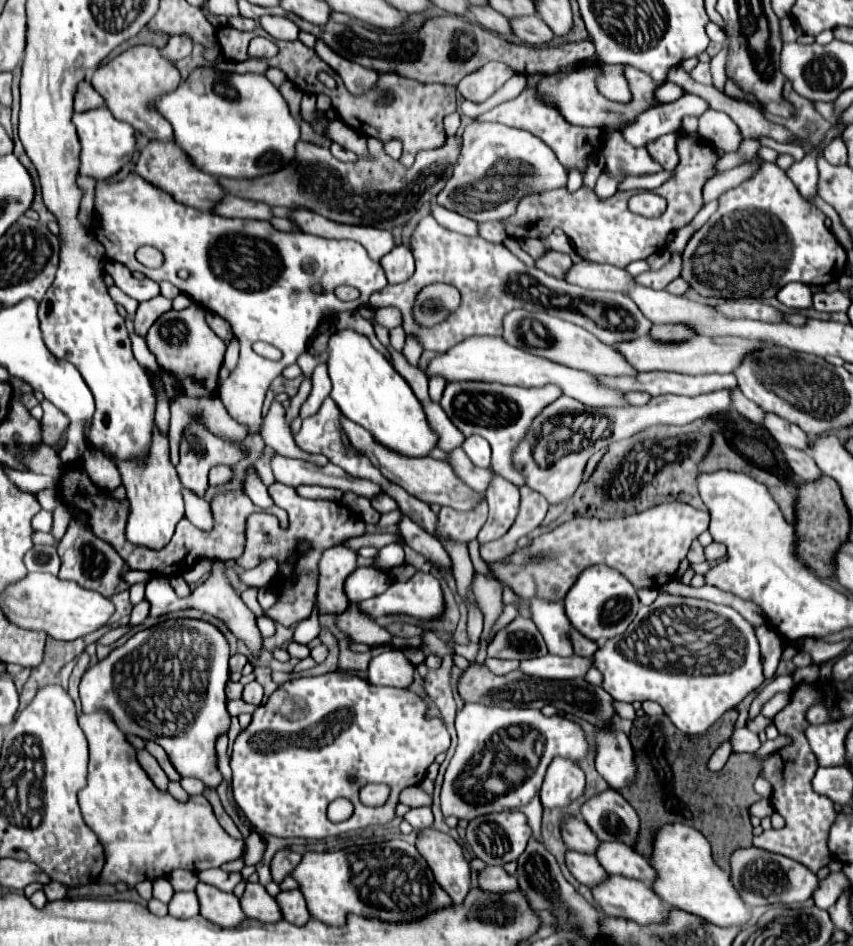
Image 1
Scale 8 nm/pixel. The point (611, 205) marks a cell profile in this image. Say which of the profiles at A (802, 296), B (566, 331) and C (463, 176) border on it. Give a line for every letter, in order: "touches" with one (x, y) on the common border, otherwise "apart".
A: apart
B: apart
C: touches (530, 193)

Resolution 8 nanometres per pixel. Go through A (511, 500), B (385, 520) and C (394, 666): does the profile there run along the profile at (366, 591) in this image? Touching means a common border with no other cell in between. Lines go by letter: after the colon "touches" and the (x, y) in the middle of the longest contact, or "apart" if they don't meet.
A: apart
B: apart
C: apart

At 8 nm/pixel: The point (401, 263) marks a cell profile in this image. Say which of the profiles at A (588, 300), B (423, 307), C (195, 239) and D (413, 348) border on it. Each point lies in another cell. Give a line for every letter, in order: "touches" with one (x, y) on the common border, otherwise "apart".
A: touches (413, 272)
B: apart
C: touches (384, 271)
D: apart

